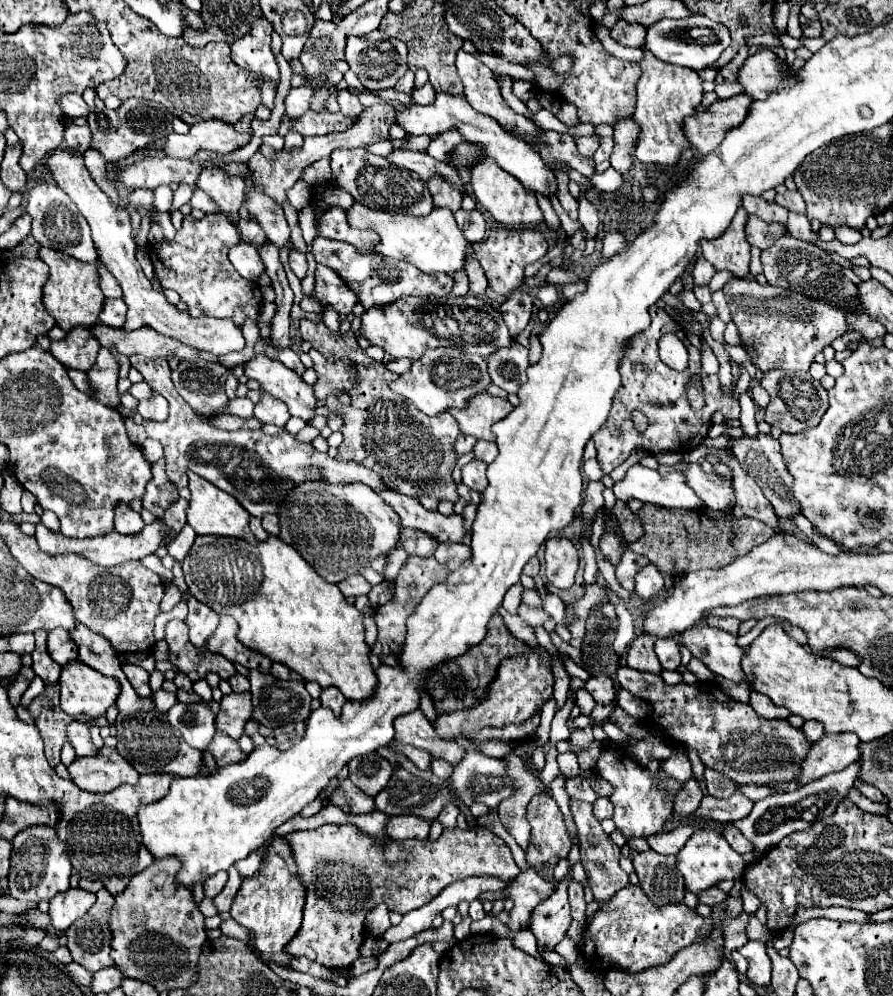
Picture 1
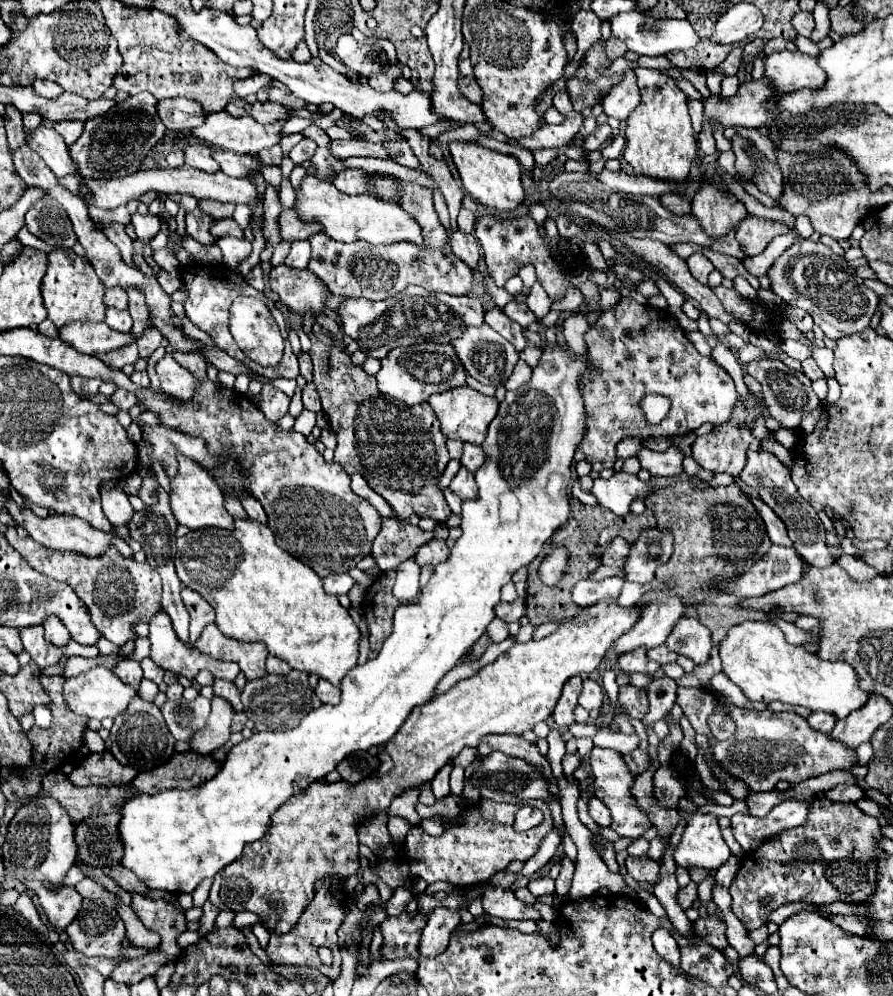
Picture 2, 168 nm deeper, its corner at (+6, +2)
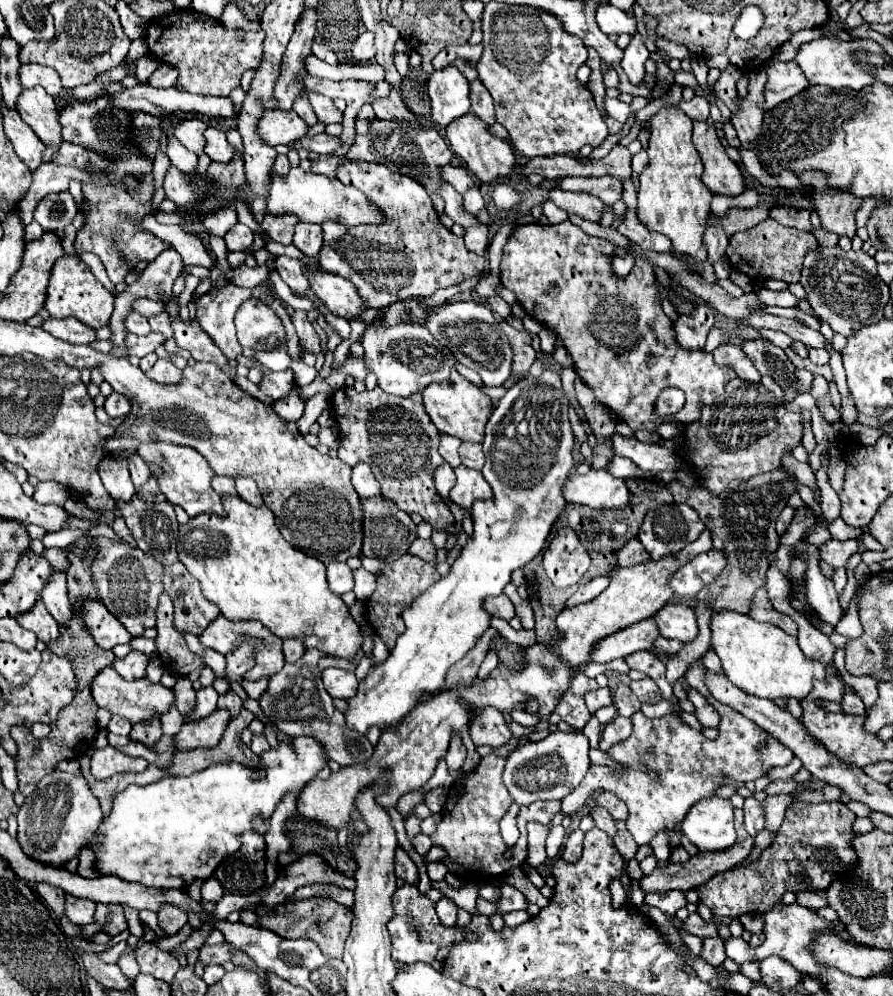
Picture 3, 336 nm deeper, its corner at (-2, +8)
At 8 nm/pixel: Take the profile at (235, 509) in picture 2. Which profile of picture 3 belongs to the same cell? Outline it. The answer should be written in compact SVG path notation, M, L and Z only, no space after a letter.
M217 475L217 477L213 477L211 487L213 487L219 495L223 495L223 493L235 495L235 493L237 493L237 491L235 491L235 481L233 481L231 477L221 477L221 475Z

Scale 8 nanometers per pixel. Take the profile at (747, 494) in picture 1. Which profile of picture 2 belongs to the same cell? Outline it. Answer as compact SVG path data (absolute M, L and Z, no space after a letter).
M745 493L747 497L749 497L749 501L753 503L753 507L757 509L757 513L761 515L761 519L763 519L763 523L765 523L765 527L767 527L767 533L769 533L769 539L773 541L773 543L777 543L777 545L793 545L791 543L791 539L789 539L789 535L787 535L787 527L785 527L785 523L761 501L761 499L757 499L757 497L751 497L749 493Z

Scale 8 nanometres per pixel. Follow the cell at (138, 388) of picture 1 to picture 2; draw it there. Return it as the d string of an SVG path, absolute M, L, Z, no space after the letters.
M117 389L113 395L111 395L111 401L123 409L123 411L129 411L135 403L137 403L137 397L131 393L131 391L125 391L125 389Z

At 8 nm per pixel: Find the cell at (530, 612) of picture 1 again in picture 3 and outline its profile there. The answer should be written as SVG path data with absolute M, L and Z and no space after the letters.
M497 595L497 597L485 597L483 599L483 609L493 615L493 617L501 617L505 621L509 621L515 615L515 607L509 601L507 595Z

